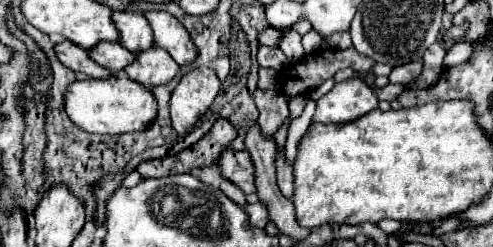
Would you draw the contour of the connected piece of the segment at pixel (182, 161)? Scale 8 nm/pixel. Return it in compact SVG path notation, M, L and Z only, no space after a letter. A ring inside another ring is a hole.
M218 117L218 121L212 125L212 129L192 147L180 151L178 155L168 155L164 159L154 159L138 165L138 173L144 179L150 177L168 177L168 175L180 175L190 173L192 169L214 165L218 157L222 155L222 149L230 147L230 143L238 137L238 129L230 123L226 117Z

